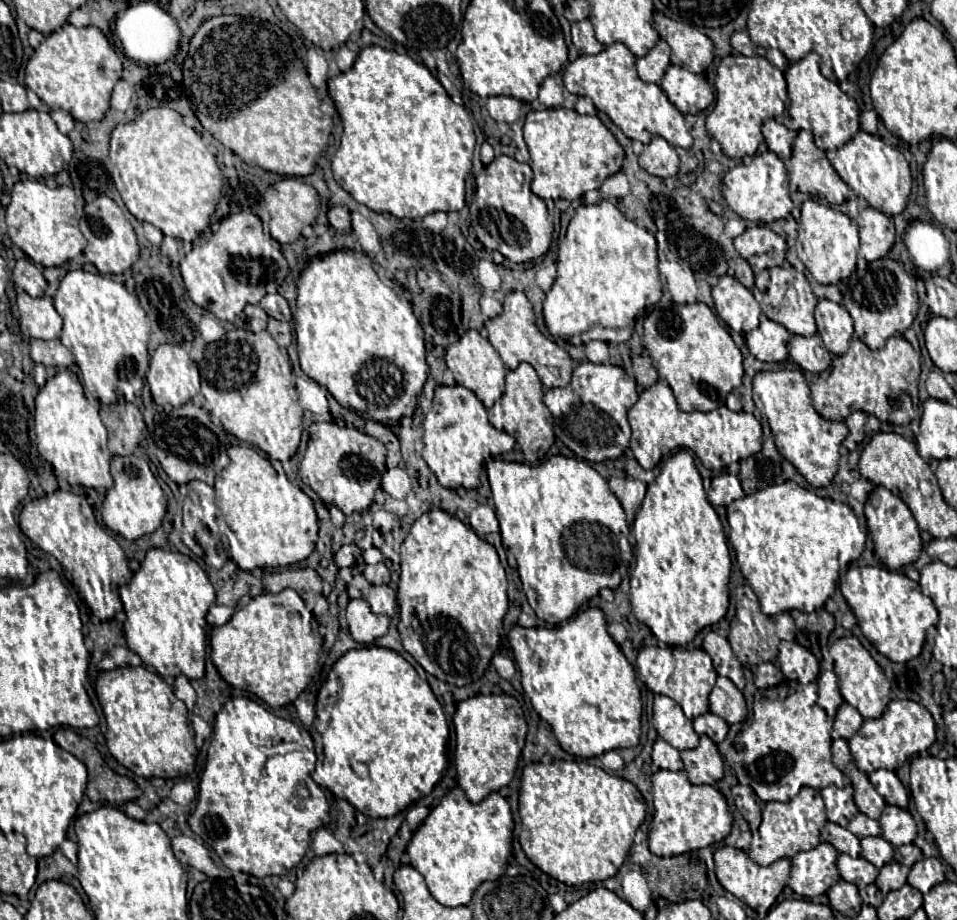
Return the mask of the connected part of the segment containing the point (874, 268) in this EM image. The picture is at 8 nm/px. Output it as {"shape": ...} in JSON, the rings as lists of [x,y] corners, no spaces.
{"shape":[[[883,257],[871,263],[859,259],[857,271],[849,279],[847,291],[843,293],[843,305],[853,317],[855,337],[867,343],[871,349],[885,347],[887,339],[895,333],[907,331],[917,315],[919,297],[915,291],[915,277],[905,271],[901,261],[893,261],[891,257]]]}

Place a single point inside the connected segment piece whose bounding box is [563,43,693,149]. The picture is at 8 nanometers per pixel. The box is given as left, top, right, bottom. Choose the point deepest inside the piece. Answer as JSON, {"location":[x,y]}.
{"location":[641,110]}

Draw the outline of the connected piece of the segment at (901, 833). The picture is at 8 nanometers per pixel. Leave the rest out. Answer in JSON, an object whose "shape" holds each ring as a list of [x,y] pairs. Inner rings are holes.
{"shape":[[[887,805],[883,809],[879,817],[879,825],[883,831],[883,839],[887,839],[895,847],[913,843],[917,837],[917,827],[911,813],[895,805]]]}

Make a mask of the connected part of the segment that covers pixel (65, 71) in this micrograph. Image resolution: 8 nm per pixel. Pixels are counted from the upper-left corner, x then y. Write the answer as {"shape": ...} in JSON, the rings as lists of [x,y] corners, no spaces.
{"shape":[[[71,23],[53,31],[31,55],[25,67],[25,85],[49,109],[63,109],[81,123],[99,121],[109,109],[109,97],[121,79],[121,59],[99,27],[77,29]]]}

